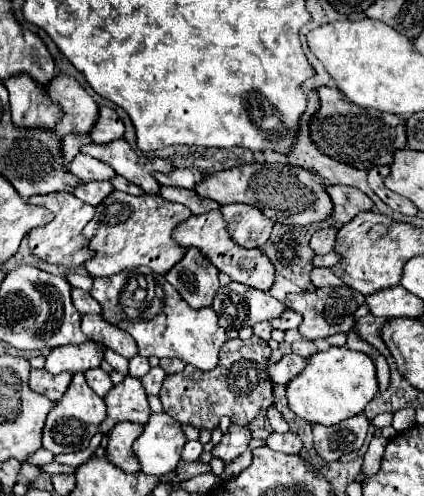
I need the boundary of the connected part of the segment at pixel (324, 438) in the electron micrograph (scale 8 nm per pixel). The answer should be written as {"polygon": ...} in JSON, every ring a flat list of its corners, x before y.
{"polygon":[[363,413,351,419,345,419,343,423,337,423,335,427,313,425,315,451,325,461,337,461,341,455,361,449,367,437,367,429,369,429,369,421]]}

